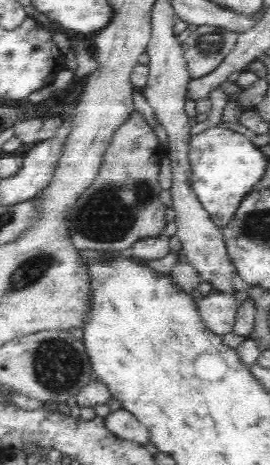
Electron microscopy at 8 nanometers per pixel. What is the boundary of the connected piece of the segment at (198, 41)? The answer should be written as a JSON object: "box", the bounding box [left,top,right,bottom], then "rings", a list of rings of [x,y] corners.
{"box":[181,26,237,80],"rings":[[[197,26],[181,44],[189,77],[194,80],[211,73],[234,51],[237,37],[231,30]]]}

